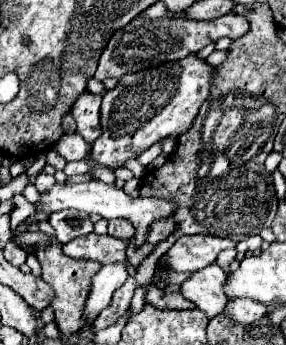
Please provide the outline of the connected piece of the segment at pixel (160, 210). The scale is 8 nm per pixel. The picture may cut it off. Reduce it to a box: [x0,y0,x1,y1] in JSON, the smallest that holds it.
[35,180,175,244]

